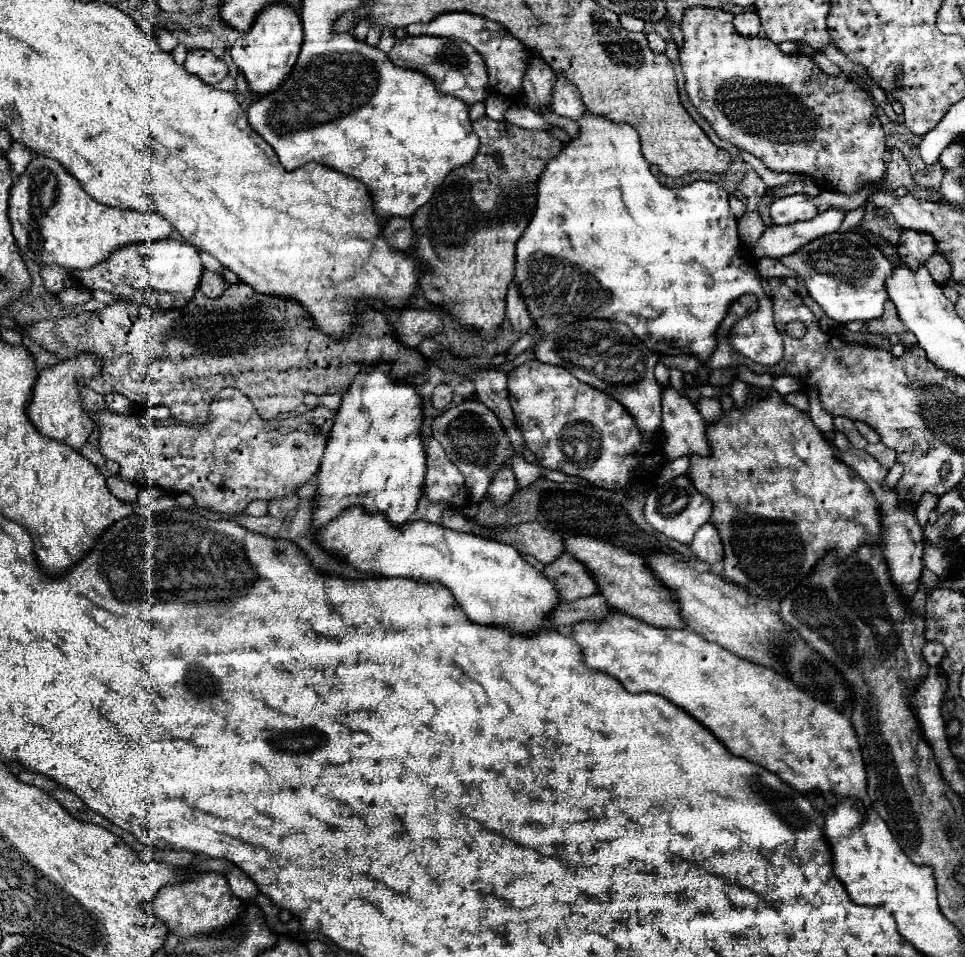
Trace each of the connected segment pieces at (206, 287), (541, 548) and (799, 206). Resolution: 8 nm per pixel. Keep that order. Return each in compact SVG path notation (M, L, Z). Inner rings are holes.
M205 271L205 273L203 273L203 279L201 279L199 291L201 291L203 295L211 297L211 299L217 299L217 297L221 297L221 293L225 291L225 281L223 281L219 275L215 275L215 273L211 273L211 271Z
M521 523L511 529L497 529L493 531L493 539L513 545L519 553L537 557L545 565L565 553L563 537L557 531L545 529L541 523Z
M805 195L781 197L771 205L771 219L775 225L789 225L797 221L809 221L817 215L817 207L805 199Z

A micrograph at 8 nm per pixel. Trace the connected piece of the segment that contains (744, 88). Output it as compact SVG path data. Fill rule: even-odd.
M691 7L685 15L683 15L683 23L681 23L681 31L685 35L685 43L679 49L679 59L683 65L683 73L685 73L685 89L689 95L689 101L693 103L693 107L711 123L711 127L715 129L715 133L719 135L719 139L731 141L735 147L755 155L757 159L761 159L769 169L773 171L785 171L785 173L799 173L799 175L807 175L811 177L821 189L829 189L829 191L839 191L839 193L857 193L861 191L863 183L867 181L879 181L885 173L885 165L887 165L887 149L885 149L885 133L883 127L877 119L875 113L875 105L869 97L867 91L863 91L857 83L849 81L845 75L839 77L829 77L823 75L823 71L815 65L815 61L811 57L805 55L783 55L779 51L779 47L769 41L767 37L743 37L737 35L737 31L733 29L733 13L723 11L723 9L709 9L709 7Z

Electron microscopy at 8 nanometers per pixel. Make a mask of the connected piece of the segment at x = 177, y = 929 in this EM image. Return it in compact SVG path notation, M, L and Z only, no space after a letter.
M205 873L205 875L197 875L197 879L191 879L187 883L163 887L157 899L149 905L149 909L167 923L171 933L177 933L179 939L187 939L189 935L209 933L225 927L227 923L237 919L243 907L241 901L231 893L225 875Z

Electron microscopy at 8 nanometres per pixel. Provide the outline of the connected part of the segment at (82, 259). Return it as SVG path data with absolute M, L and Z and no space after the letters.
M35 157L11 187L9 221L13 237L27 259L41 265L61 265L65 269L91 269L109 259L119 247L163 241L173 233L171 223L161 215L97 203L81 189L77 179L59 167L57 161L47 157Z

